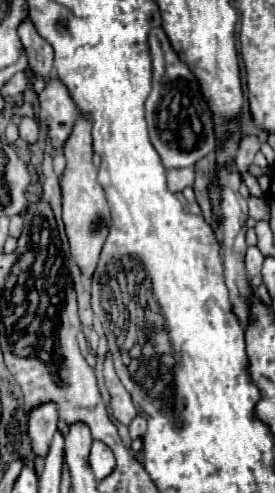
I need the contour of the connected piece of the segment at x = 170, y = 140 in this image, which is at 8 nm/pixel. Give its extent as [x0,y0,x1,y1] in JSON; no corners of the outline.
[146,27,218,169]

